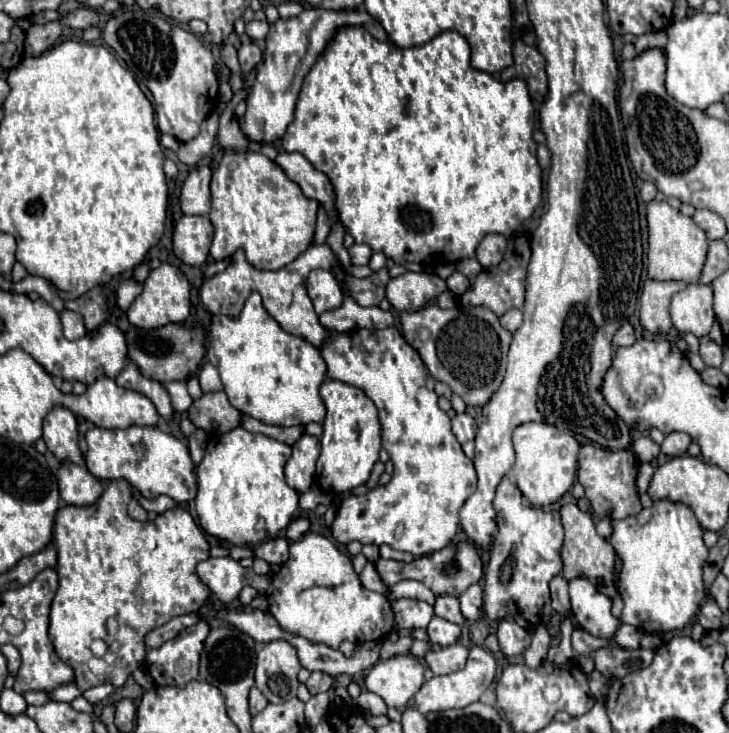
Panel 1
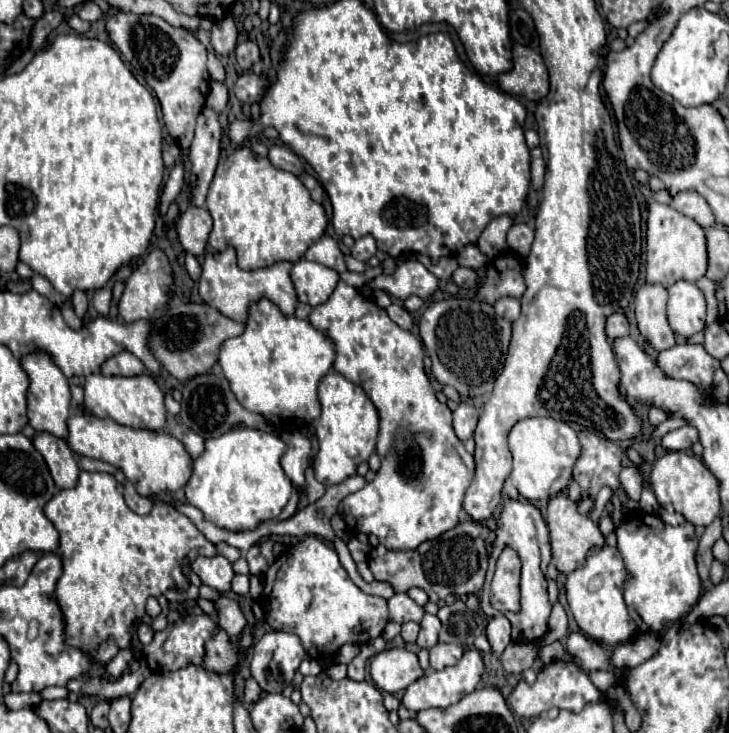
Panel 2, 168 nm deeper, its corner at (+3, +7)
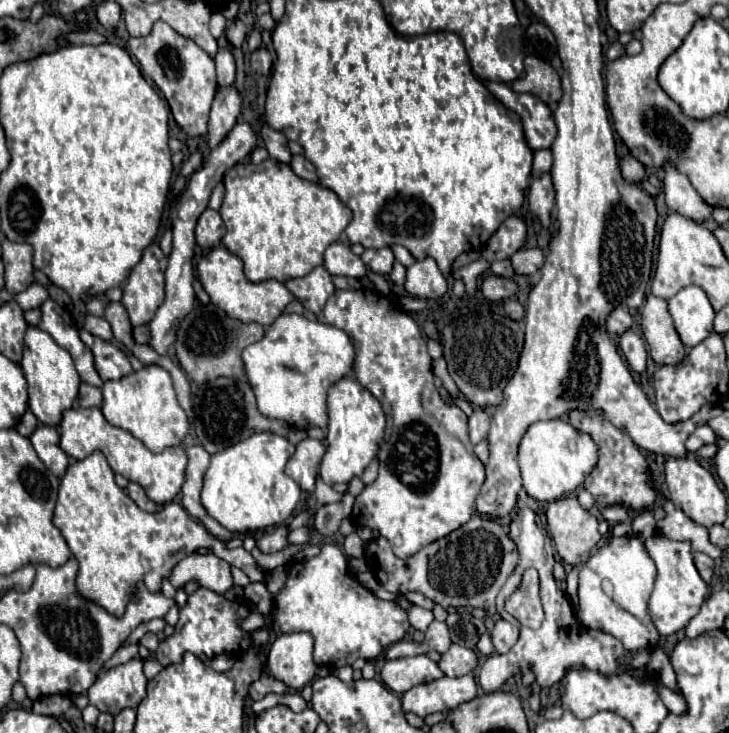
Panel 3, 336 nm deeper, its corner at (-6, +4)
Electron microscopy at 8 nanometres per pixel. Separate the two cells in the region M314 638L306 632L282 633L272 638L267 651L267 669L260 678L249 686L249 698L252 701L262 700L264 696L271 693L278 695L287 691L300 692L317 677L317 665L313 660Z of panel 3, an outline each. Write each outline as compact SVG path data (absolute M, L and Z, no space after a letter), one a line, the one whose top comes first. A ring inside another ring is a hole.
M306 632L282 633L272 638L265 672L284 683L289 691L300 692L317 677L313 660L314 638Z
M265 671L261 674L260 678L252 682L249 686L249 698L252 701L262 700L264 696L271 693L276 693L278 695L285 694L289 691L286 685L276 678L272 678Z

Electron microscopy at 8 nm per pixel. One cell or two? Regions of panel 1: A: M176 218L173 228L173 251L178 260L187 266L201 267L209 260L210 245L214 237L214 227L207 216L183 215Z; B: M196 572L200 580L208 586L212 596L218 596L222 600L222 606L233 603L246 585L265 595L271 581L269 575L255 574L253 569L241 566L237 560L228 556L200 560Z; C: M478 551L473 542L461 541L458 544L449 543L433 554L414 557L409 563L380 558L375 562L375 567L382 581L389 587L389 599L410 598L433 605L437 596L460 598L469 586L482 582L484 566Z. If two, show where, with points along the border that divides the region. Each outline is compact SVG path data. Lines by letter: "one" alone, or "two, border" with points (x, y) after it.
A: one
B: one
C: two, border (389, 587), (402, 579), (415, 579), (421, 581), (436, 597)

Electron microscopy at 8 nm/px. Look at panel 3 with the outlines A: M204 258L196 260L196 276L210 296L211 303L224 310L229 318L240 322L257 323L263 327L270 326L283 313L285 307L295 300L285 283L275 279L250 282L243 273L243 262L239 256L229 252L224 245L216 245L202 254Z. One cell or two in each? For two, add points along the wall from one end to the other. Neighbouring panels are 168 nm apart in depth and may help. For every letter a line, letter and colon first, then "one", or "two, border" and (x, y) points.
A: one

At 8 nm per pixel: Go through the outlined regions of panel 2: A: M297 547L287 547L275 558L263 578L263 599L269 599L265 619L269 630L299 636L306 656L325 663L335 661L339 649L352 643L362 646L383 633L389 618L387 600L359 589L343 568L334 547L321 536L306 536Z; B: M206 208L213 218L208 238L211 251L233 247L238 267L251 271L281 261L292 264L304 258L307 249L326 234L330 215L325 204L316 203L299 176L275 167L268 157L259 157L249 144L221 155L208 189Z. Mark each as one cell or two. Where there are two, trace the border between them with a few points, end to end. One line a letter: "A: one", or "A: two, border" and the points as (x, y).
A: one
B: one

